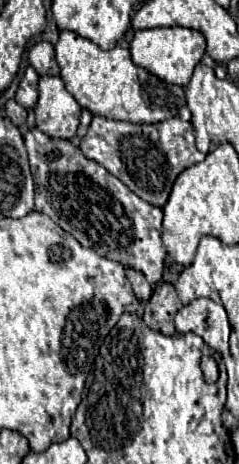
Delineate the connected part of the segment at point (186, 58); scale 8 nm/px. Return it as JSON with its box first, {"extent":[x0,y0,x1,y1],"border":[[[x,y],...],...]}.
{"extent":[131,28,205,86],"border":[[[149,28],[137,30],[131,40],[131,56],[137,66],[151,70],[151,74],[159,76],[161,80],[177,86],[185,86],[191,80],[193,68],[199,64],[201,56],[205,54],[205,36],[199,30],[191,28]]]}

